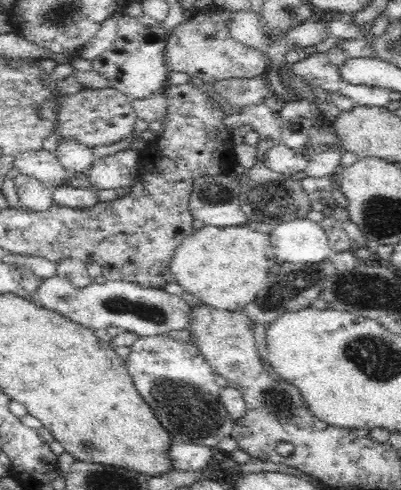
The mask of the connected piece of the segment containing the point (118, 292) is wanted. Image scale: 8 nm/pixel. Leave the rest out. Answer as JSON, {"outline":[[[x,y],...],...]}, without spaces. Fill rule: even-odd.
{"outline":[[[56,275],[43,279],[38,284],[35,299],[40,306],[56,311],[93,332],[114,326],[120,331],[129,331],[138,337],[152,337],[180,329],[188,330],[190,325],[191,305],[182,295],[170,294],[162,288],[142,287],[137,283],[105,281],[78,288],[66,278]]]}

